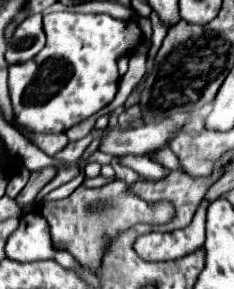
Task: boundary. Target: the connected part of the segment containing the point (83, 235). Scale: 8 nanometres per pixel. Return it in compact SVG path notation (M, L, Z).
M122 180L104 184L100 188L86 188L78 186L68 198L46 202L40 208L40 214L48 220L52 246L56 250L70 252L78 264L98 270L98 264L102 264L102 256L106 252L106 246L124 230L128 230L134 224L140 222L168 222L174 216L174 208L168 202L148 204L144 200L138 200L136 194L128 190L128 184Z

